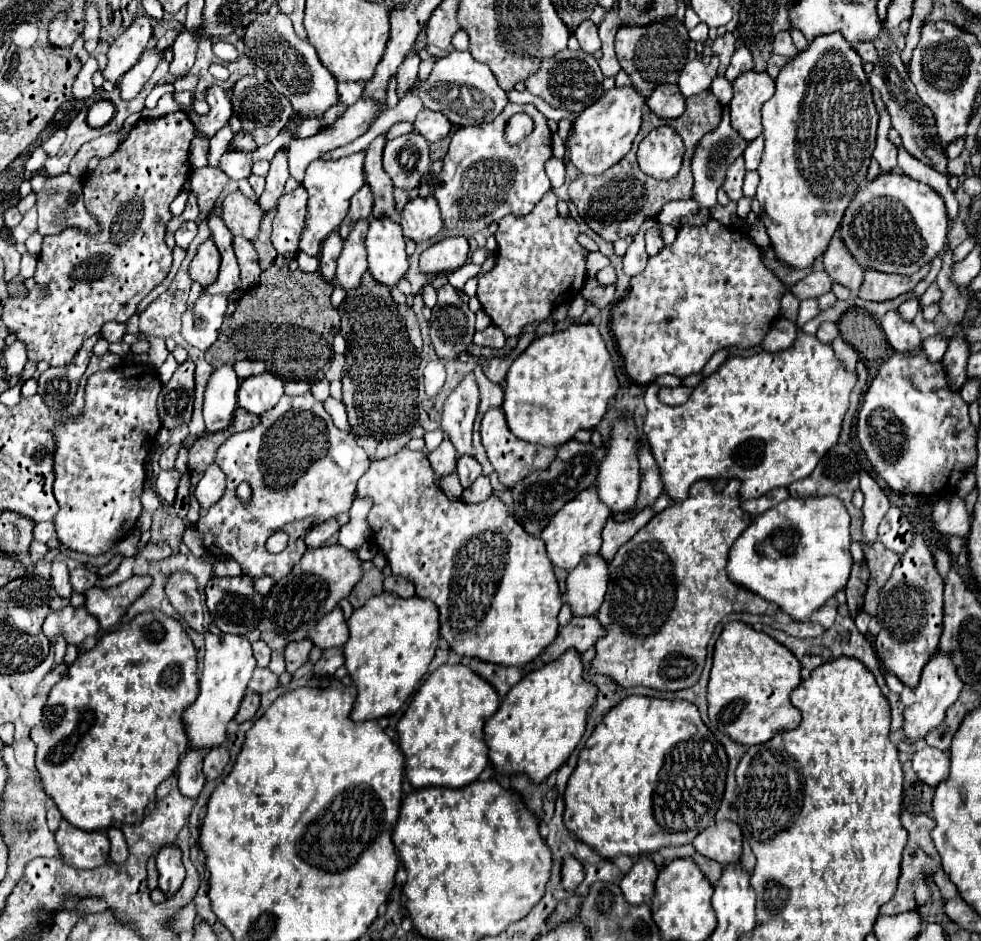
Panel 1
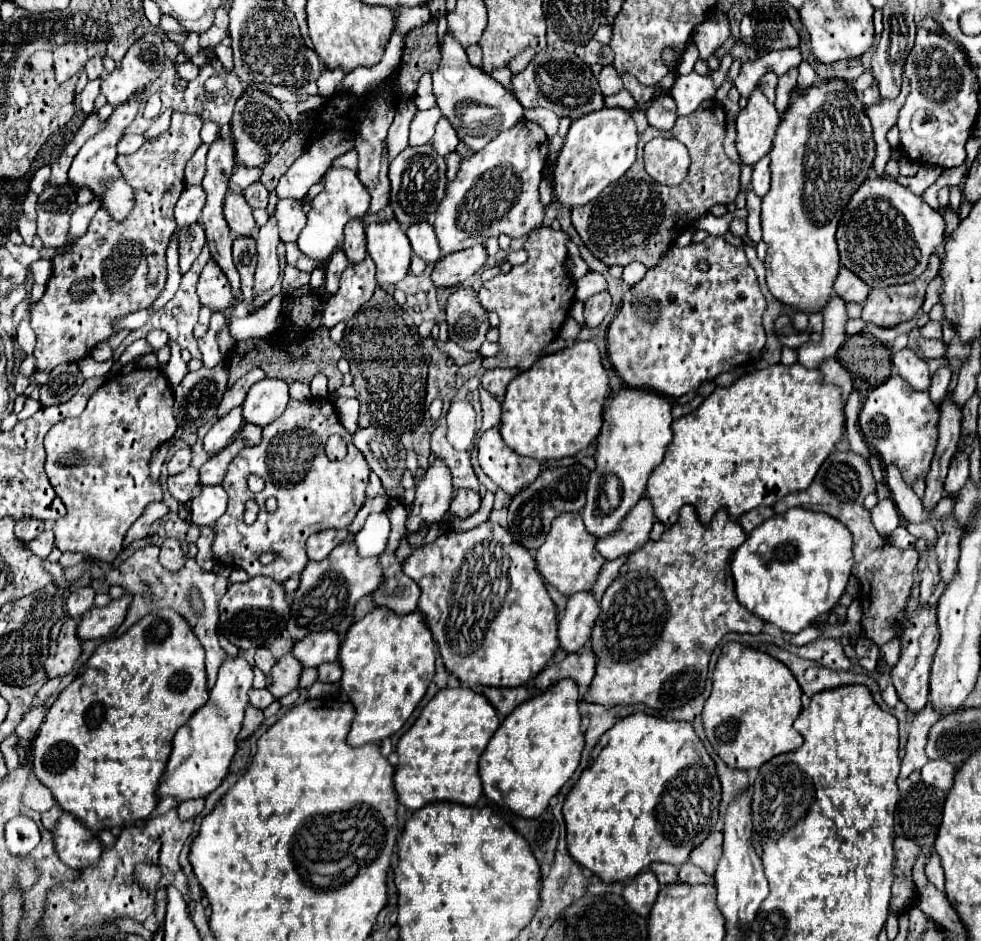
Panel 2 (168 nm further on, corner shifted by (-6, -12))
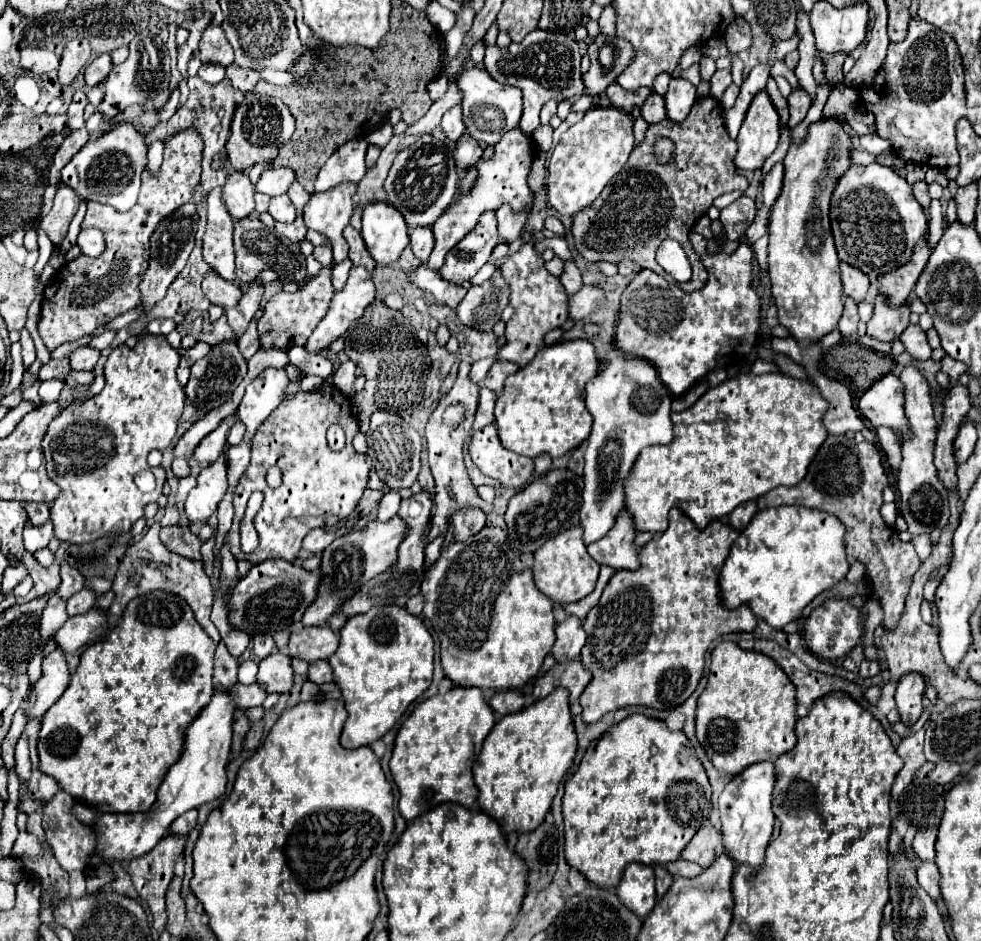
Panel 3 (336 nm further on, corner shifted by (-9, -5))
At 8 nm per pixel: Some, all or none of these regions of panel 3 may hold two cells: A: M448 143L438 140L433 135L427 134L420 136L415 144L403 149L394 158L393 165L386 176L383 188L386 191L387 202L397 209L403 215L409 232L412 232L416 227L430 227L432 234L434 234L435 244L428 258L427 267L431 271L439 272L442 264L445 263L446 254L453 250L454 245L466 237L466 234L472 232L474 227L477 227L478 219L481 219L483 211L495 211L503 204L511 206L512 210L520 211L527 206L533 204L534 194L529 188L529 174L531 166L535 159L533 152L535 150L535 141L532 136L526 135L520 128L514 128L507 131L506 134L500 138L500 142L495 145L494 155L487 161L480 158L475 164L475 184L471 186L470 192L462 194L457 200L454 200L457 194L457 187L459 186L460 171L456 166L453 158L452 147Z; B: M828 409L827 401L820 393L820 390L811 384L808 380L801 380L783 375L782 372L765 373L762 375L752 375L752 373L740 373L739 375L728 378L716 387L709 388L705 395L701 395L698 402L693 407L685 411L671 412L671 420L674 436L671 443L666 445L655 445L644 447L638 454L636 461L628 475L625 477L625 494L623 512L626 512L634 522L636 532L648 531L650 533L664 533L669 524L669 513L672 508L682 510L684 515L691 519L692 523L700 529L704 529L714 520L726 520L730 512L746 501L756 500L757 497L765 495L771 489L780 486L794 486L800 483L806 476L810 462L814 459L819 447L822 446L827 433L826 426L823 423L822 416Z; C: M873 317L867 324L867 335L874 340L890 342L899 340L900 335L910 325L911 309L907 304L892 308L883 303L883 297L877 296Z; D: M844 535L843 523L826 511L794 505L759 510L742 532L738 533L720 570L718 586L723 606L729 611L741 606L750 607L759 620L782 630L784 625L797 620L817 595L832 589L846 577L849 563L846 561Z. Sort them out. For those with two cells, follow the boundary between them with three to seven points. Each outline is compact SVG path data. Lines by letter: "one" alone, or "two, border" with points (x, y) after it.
A: two, border (453, 199), (449, 206), (437, 217), (431, 228)
B: one
C: one
D: one

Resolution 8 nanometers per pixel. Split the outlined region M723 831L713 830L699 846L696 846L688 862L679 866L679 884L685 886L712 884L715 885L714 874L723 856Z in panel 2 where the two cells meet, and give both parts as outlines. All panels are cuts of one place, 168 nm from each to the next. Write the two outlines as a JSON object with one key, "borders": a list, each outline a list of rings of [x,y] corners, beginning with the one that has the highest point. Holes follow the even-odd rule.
{"borders":[[[[713,830],[699,846],[696,846],[689,857],[689,861],[699,866],[709,876],[714,876],[717,865],[723,856],[723,831]]],[[[691,861],[684,862],[683,866],[679,866],[679,884],[682,885],[683,882],[685,886],[688,885],[699,885],[699,884],[712,884],[715,885],[714,876],[709,876],[703,869],[700,869],[699,866],[691,863]]]]}

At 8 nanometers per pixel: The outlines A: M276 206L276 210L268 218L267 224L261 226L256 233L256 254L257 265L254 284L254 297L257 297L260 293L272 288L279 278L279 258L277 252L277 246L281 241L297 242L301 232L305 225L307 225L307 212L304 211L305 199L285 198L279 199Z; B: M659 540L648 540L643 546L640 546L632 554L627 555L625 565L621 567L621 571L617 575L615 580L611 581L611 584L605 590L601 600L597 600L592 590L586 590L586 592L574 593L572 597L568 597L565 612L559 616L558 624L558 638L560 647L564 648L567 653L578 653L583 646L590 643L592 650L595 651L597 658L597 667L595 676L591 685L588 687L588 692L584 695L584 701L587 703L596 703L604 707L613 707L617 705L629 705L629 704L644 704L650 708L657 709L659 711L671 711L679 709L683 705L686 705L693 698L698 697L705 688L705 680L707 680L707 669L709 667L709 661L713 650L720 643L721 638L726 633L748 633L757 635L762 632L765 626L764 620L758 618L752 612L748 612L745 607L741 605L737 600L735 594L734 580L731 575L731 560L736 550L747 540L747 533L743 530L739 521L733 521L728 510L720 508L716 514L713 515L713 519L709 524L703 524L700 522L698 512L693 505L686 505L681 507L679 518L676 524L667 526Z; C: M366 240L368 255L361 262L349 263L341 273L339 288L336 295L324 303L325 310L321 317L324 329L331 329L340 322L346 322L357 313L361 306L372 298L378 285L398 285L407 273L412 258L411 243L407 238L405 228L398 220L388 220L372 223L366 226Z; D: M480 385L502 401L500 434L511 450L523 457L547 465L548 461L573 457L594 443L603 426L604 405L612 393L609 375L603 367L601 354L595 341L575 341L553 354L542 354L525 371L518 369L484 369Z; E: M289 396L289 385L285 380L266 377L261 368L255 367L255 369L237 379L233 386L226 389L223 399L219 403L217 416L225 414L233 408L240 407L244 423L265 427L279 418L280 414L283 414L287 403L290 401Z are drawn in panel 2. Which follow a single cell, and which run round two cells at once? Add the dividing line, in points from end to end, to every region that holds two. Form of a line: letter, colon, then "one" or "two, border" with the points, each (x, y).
A: two, border (275, 210), (275, 220), (280, 240)
B: two, border (600, 600), (600, 612), (592, 626), (590, 642)
C: two, border (368, 254), (374, 263), (375, 280), (378, 284)
D: two, border (520, 371), (506, 386), (501, 400)
E: two, border (265, 377), (259, 379), (246, 392), (240, 407)

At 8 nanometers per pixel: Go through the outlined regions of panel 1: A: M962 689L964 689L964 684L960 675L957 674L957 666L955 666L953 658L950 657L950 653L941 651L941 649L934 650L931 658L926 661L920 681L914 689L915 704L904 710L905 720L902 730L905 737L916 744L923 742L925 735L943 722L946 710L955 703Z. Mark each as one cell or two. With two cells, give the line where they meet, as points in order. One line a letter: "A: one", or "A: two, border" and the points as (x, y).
A: one

